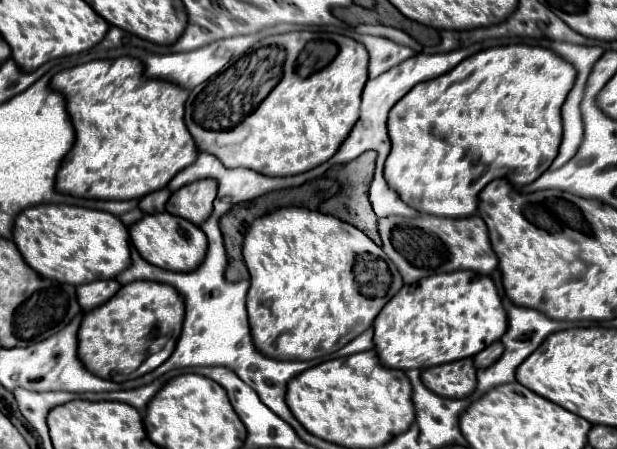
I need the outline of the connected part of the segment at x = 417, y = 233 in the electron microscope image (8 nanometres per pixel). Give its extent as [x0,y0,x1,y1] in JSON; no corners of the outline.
[378,215,498,283]

